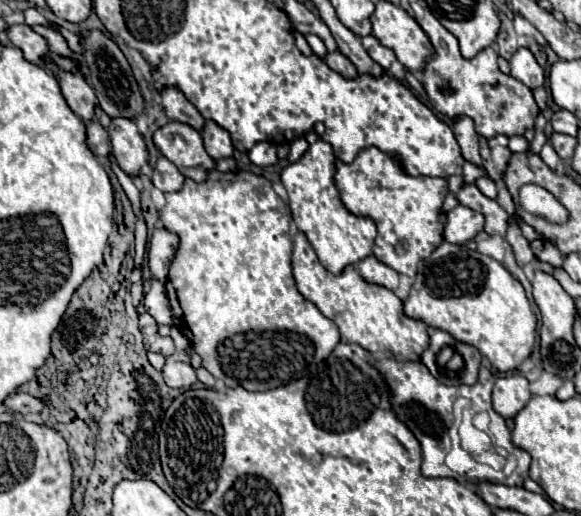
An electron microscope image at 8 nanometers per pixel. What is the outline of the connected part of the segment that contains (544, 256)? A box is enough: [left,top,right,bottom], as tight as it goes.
[536,241,563,268]

